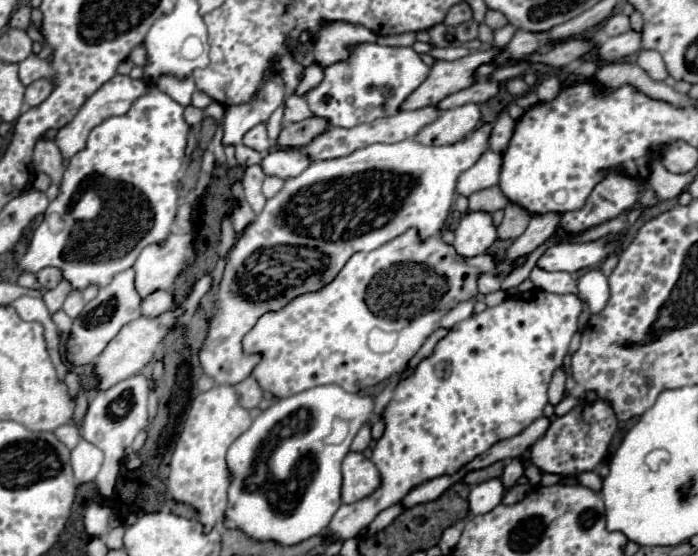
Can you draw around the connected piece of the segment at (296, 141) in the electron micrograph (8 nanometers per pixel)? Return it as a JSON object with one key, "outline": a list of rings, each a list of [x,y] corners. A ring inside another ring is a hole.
{"outline":[[[311,116],[307,120],[289,124],[281,130],[277,144],[283,148],[303,148],[305,144],[309,144],[313,138],[317,138],[321,132],[327,132],[329,120],[321,120],[319,116]]]}

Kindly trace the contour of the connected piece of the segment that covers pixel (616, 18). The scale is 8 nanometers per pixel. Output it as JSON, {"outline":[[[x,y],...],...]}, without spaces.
{"outline":[[[613,14],[607,20],[607,24],[605,24],[603,30],[605,30],[607,36],[619,36],[619,34],[623,34],[623,32],[629,30],[629,18],[625,14]]]}

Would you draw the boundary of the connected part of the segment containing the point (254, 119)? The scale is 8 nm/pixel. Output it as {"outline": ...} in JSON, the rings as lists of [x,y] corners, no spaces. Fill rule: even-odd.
{"outline":[[[269,72],[265,76],[261,90],[255,94],[255,98],[251,102],[227,108],[223,140],[221,140],[223,146],[241,144],[241,138],[245,136],[245,132],[249,132],[253,126],[269,120],[269,116],[281,106],[283,96],[285,96],[285,85],[281,76],[277,76],[275,72]]]}

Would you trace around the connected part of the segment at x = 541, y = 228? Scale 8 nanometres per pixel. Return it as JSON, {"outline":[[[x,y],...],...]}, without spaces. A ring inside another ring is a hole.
{"outline":[[[547,212],[541,216],[533,216],[527,230],[511,244],[507,256],[501,260],[499,264],[499,274],[509,274],[513,270],[513,260],[517,260],[519,256],[531,254],[537,246],[541,246],[547,238],[551,238],[561,222],[559,212]]]}

